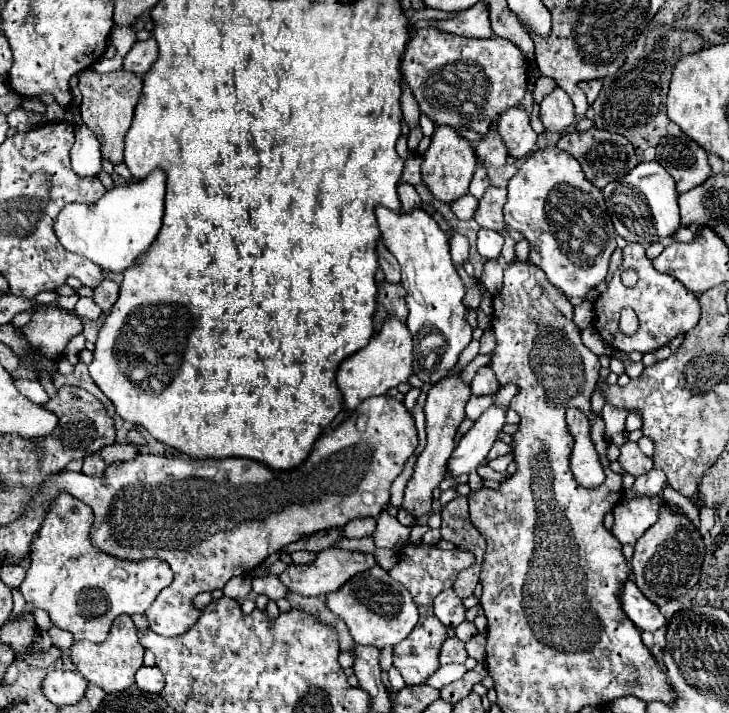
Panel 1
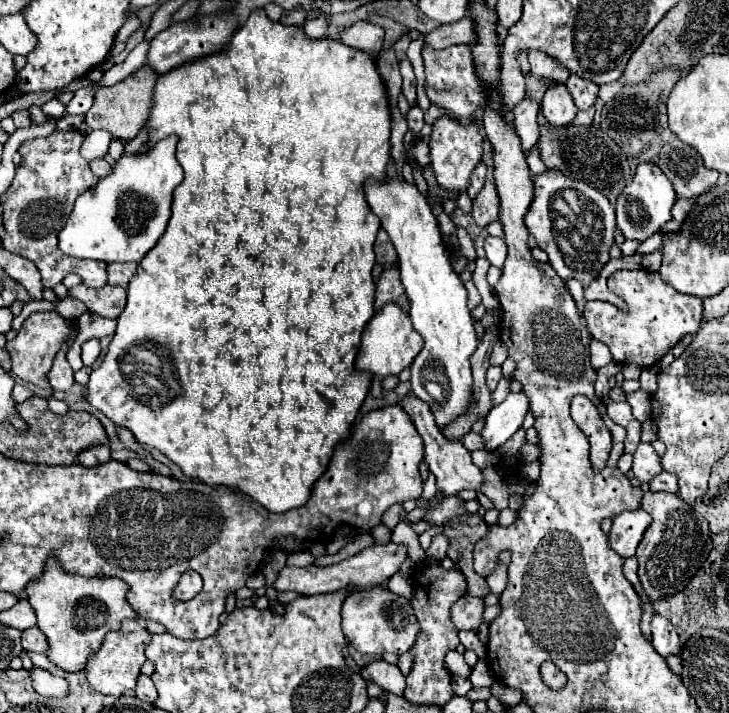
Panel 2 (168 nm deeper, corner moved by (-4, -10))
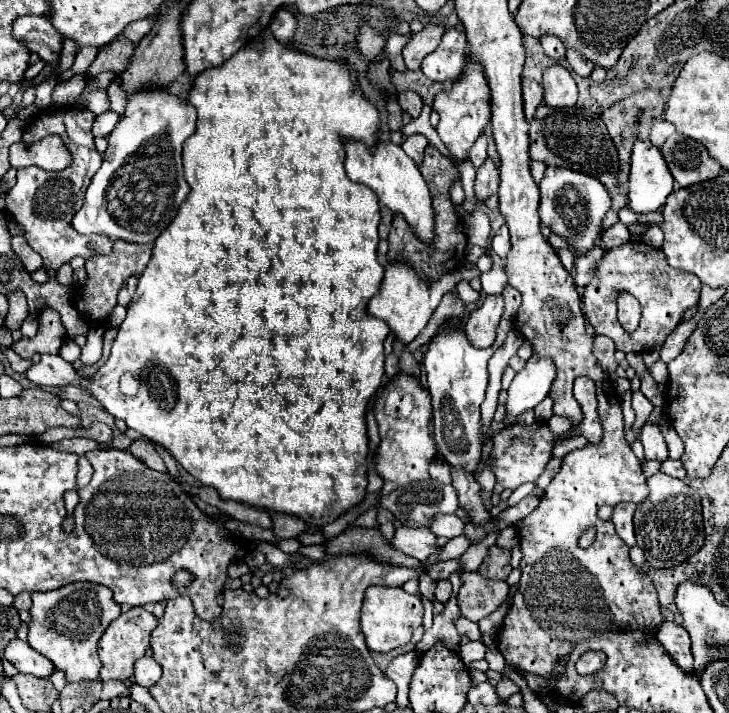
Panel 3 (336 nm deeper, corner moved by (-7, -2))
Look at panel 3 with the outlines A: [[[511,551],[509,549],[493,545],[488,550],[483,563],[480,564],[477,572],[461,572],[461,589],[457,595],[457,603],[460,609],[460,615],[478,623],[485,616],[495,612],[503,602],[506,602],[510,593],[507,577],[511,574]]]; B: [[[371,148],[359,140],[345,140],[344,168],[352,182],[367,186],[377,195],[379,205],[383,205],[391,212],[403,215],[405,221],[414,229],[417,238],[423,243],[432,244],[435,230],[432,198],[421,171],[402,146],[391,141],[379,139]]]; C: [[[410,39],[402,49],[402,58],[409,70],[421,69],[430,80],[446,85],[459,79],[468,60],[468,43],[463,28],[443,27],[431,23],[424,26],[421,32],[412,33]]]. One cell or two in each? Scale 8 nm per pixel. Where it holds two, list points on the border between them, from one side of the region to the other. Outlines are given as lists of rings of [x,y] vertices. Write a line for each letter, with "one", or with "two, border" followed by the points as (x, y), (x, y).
A: two, border (477, 571), (488, 578), (505, 580)
B: one
C: two, border (445, 27), (440, 41), (422, 60), (420, 68)

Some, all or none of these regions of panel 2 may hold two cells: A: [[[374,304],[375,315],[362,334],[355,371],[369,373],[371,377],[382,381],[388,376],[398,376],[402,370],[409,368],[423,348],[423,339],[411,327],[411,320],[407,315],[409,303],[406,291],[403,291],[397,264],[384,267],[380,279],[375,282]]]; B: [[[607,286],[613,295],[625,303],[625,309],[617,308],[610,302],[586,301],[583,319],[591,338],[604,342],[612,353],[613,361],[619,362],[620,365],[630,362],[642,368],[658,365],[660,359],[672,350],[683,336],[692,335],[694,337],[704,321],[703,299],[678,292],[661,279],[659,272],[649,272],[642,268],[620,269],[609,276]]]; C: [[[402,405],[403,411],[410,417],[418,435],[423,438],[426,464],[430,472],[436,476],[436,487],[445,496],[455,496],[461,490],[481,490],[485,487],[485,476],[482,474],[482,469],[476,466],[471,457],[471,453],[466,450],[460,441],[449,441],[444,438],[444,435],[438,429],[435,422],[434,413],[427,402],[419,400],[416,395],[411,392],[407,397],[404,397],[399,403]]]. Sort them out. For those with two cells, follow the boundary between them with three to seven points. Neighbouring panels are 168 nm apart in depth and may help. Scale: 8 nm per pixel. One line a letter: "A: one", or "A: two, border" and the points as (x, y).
A: two, border (375, 313), (387, 303), (396, 304), (406, 313)
B: one
C: one

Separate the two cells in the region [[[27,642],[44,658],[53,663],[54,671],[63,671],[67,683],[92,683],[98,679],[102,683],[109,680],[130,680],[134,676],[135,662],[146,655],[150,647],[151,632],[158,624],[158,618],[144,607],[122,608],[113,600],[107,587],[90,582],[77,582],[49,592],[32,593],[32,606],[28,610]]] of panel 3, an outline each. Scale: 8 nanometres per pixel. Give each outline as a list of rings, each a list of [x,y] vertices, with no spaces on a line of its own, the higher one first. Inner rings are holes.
[[[77,582],[49,592],[34,592],[31,609],[28,610],[27,642],[53,663],[54,671],[65,673],[67,683],[92,683],[100,679],[102,667],[98,656],[99,639],[122,611],[109,588],[100,584]]]
[[[144,607],[123,608],[122,614],[107,626],[99,639],[98,656],[102,665],[100,671],[102,683],[109,682],[109,680],[132,679],[135,662],[146,655],[146,650],[150,647],[151,632],[157,624],[158,618]]]

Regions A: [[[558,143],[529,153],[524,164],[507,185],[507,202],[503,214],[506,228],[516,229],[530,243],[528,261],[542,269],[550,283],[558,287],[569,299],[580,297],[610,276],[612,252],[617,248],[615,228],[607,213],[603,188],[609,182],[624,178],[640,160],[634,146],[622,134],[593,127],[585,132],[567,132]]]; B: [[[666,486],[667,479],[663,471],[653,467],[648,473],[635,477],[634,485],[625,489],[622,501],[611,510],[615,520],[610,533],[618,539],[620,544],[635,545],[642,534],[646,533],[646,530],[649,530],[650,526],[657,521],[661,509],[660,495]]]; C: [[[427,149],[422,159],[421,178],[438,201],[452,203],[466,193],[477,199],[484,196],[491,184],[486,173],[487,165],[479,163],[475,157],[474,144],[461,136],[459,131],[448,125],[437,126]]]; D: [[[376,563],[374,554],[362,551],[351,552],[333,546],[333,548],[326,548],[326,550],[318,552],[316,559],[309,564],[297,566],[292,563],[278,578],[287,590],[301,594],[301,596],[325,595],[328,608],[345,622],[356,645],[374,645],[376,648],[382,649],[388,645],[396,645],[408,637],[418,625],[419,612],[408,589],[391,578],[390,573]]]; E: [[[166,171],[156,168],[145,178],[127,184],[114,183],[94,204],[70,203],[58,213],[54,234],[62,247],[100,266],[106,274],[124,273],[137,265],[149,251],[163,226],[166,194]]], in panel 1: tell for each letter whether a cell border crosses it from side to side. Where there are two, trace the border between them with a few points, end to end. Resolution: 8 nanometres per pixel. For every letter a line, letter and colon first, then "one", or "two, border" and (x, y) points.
A: two, border (554, 145), (569, 153), (577, 161), (585, 177), (601, 191)
B: two, border (624, 496), (653, 496), (655, 494), (659, 496)
C: two, border (479, 164), (475, 167), (469, 182), (469, 192)
D: two, border (377, 565), (356, 573), (338, 589), (331, 591), (326, 596)
E: one

